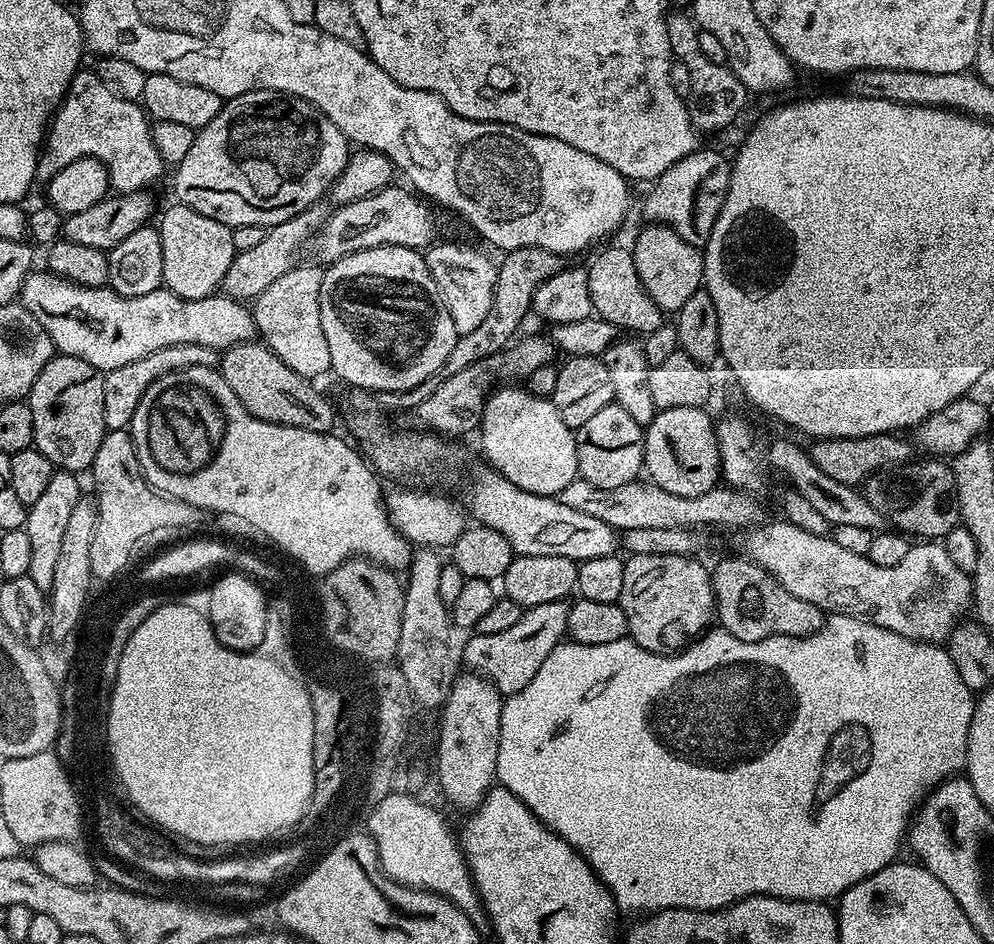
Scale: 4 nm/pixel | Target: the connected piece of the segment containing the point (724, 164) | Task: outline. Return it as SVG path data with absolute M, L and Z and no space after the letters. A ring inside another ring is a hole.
M697 147L686 158L674 162L674 166L649 187L652 189L644 200L645 221L672 228L687 244L703 249L710 238L710 230L714 230L714 222L718 222L731 173L729 157L712 148Z

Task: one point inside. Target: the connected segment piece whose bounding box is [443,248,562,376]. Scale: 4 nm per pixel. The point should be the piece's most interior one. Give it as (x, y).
(517, 277)

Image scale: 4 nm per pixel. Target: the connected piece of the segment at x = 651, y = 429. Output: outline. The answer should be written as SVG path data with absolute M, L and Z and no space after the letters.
M674 406L657 411L656 417L644 428L644 472L651 483L682 498L706 494L721 483L716 426L713 417L708 417L706 413L704 408L694 406Z

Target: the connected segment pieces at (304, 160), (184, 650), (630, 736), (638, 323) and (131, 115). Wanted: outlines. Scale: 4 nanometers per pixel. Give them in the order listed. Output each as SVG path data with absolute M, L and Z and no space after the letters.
M254 90L238 94L221 103L218 114L210 118L205 128L196 132L193 145L179 164L175 165L176 196L179 203L214 218L233 229L238 226L262 226L269 229L273 224L281 224L307 208L313 207L320 199L325 199L332 183L344 172L350 155L350 142L324 116L296 96L286 96L282 92Z
M161 603L148 618L138 624L129 635L122 650L118 669L122 673L122 682L116 689L115 703L112 708L111 737L115 748L116 761L120 772L128 781L132 796L143 805L145 812L151 812L156 820L163 821L170 828L176 828L184 842L196 846L225 846L224 844L256 844L259 840L268 840L279 834L283 828L297 827L304 811L308 808L311 794L315 790L314 762L314 710L310 706L307 690L300 689L293 680L288 679L280 668L273 667L265 660L249 659L225 652L212 640L208 624L191 610L191 603Z
M832 614L827 617L824 627L816 632L810 632L806 636L771 636L762 638L758 642L742 642L729 632L709 630L700 639L689 644L683 652L671 654L651 652L638 646L630 638L618 642L606 642L602 646L562 642L553 650L550 658L546 658L546 662L542 662L542 666L538 666L538 674L534 674L534 678L530 678L530 686L518 690L514 695L505 699L500 723L496 780L503 787L509 788L550 831L557 832L570 847L575 848L587 860L602 883L611 890L612 896L616 899L616 907L621 913L651 914L671 908L689 908L695 912L717 912L720 908L729 908L731 904L737 904L747 896L777 896L779 900L832 902L843 896L846 890L850 890L850 886L862 882L870 874L878 874L878 870L882 870L887 864L893 863L897 859L896 851L899 850L900 844L902 848L905 843L906 829L909 827L922 797L936 785L955 777L959 773L956 771L959 768L961 771L967 765L968 735L975 709L974 693L968 689L966 682L962 682L962 677L958 675L958 666L954 666L947 647L902 638L902 634L894 634L882 626L870 623L869 620L859 620L853 616Z
M627 247L602 249L593 258L592 265L587 265L586 271L590 282L590 302L597 317L619 330L629 328L632 334L650 333L662 323L660 307L650 298L650 294L646 294L634 266L634 258Z
M77 71L70 82L64 101L50 121L42 145L46 165L69 164L78 158L98 158L106 166L111 187L120 194L140 194L166 170L152 141L150 117L139 103L119 96L96 72Z

